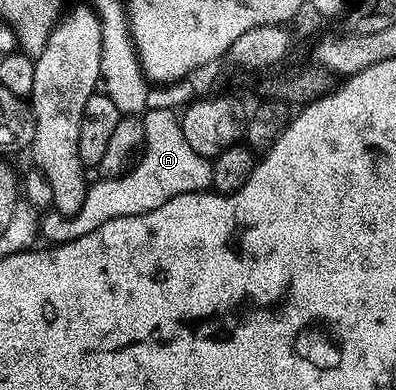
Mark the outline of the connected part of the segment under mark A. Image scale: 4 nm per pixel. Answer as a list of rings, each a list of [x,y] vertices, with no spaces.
[[[149,108],[142,117],[144,123],[144,148],[136,162],[127,173],[120,177],[104,177],[100,181],[93,180],[86,191],[86,199],[82,199],[82,207],[78,207],[76,213],[67,215],[48,211],[40,218],[40,232],[45,242],[55,243],[56,245],[65,245],[67,241],[78,239],[82,235],[90,235],[102,223],[110,219],[118,219],[126,215],[142,215],[162,207],[174,195],[186,195],[187,193],[203,193],[212,189],[212,161],[209,158],[198,155],[190,143],[186,143],[186,135],[182,135],[179,116],[168,109]]]

